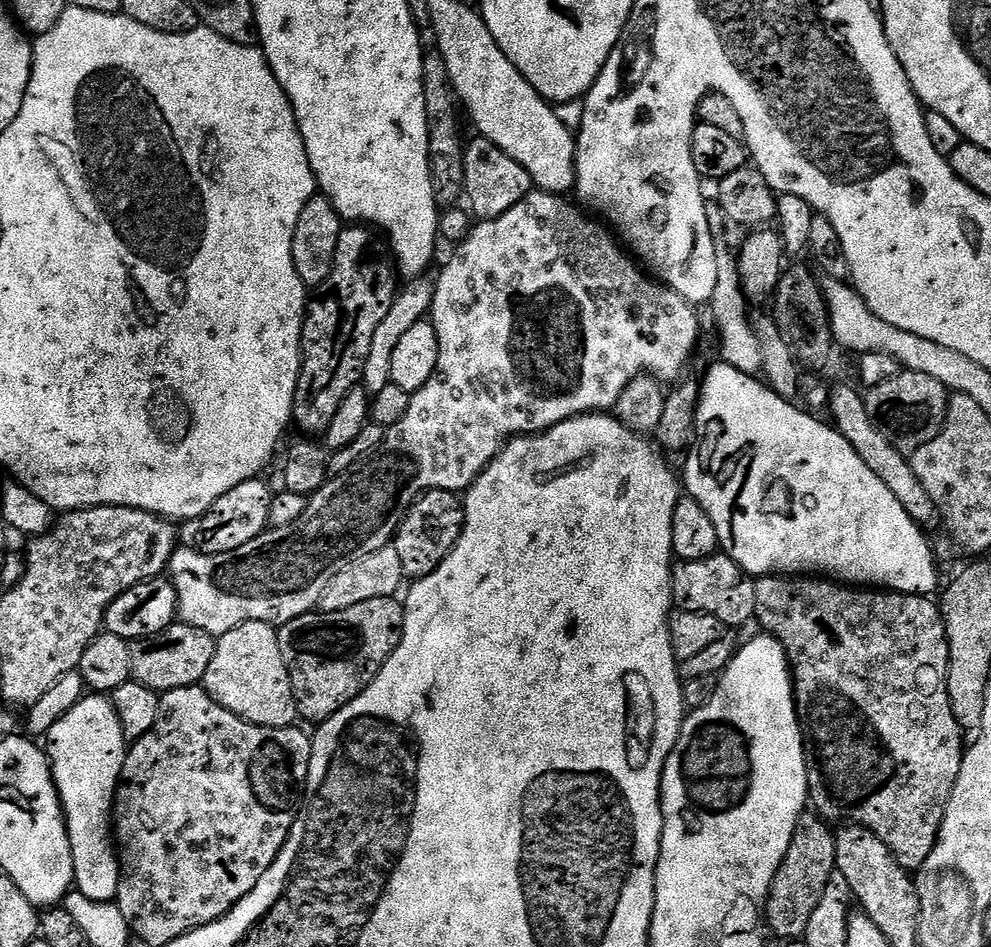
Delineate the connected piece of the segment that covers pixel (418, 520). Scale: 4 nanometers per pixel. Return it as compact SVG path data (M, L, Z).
M433 488L424 493L408 509L394 537L398 558L402 558L402 570L409 581L415 582L434 574L438 566L454 550L464 529L464 506L461 497L454 492Z

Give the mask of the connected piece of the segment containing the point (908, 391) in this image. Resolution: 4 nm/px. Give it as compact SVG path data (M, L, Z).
M901 370L889 381L867 389L864 405L886 442L899 452L911 454L926 446L944 428L950 411L950 393L930 374Z

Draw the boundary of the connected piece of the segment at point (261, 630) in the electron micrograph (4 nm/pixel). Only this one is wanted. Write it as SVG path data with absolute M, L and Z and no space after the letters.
M246 622L216 640L214 658L202 686L226 710L264 728L291 728L297 723L292 679L280 649L280 633L266 622Z

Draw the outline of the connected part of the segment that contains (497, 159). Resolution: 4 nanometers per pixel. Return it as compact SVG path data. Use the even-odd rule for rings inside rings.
M483 138L467 141L464 149L464 196L471 215L477 221L496 220L506 210L518 206L522 198L533 191L530 174L521 165L510 158L494 142ZM468 200L468 203L467 203Z

